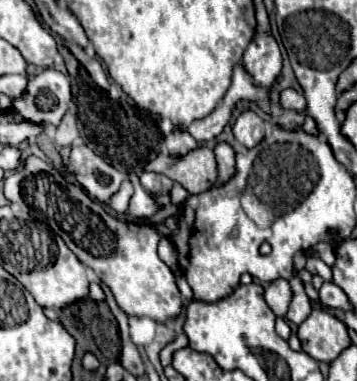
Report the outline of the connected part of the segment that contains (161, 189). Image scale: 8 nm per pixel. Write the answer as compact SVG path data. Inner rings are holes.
M145 171L141 175L141 183L143 187L157 195L169 194L171 187L173 187L173 181L167 177L167 175L161 175L161 173L149 173Z

